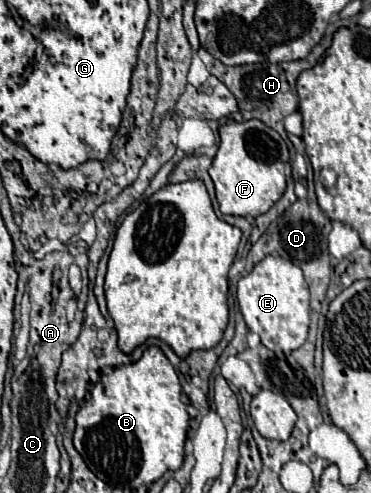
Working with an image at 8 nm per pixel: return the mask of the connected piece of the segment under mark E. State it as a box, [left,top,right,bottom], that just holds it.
[238,255,310,351]

